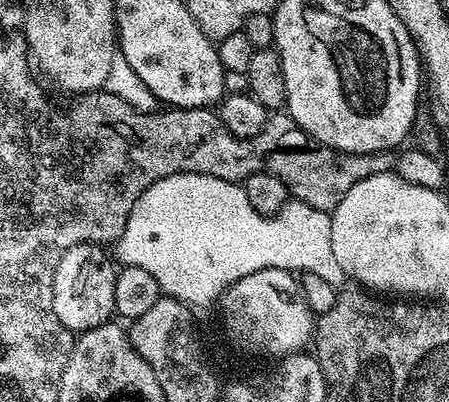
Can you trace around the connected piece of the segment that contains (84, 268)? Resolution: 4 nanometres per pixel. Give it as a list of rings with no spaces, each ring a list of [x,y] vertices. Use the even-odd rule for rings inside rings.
[[[82,243],[65,253],[57,265],[53,281],[53,309],[61,321],[73,333],[82,333],[99,327],[112,318],[115,310],[113,289],[115,288],[116,264],[102,246]]]

